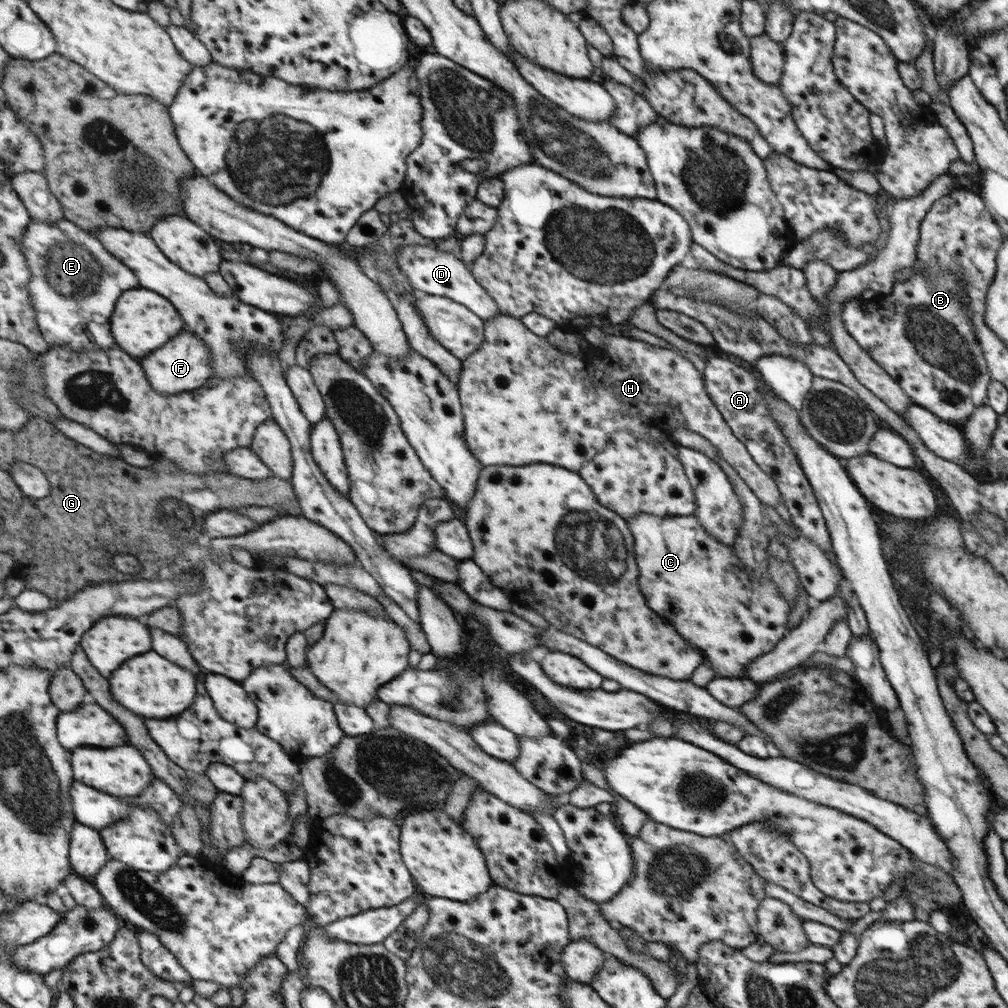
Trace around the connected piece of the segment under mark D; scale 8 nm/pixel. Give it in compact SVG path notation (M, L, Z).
M403 246L395 254L395 263L402 273L407 277L407 282L421 290L421 294L433 296L444 296L467 307L481 320L489 320L499 316L499 307L491 296L473 278L469 265L465 264L458 256L439 250L436 246Z

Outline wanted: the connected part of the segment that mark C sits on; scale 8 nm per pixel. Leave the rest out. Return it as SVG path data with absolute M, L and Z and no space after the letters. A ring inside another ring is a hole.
M637 514L625 522L634 536L638 582L651 610L702 652L702 663L707 664L715 676L745 679L746 666L773 650L778 640L789 632L786 623L790 602L779 594L778 587L768 576L752 579L732 547L707 535L695 515L660 518L653 514Z

